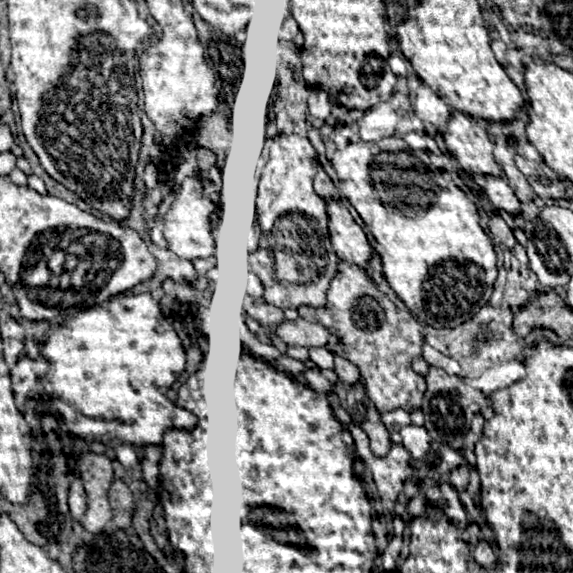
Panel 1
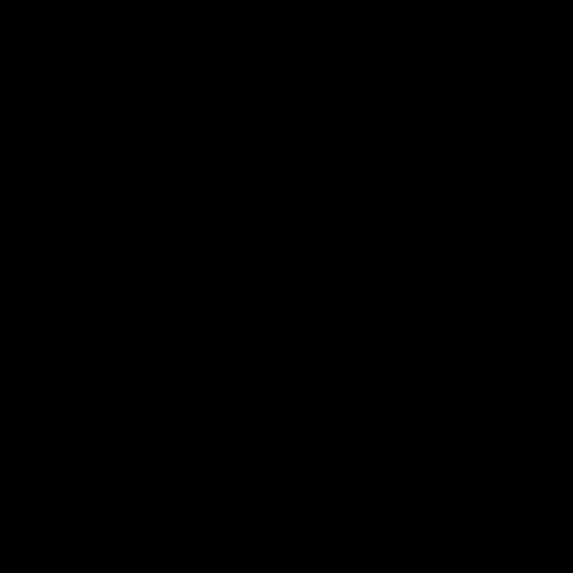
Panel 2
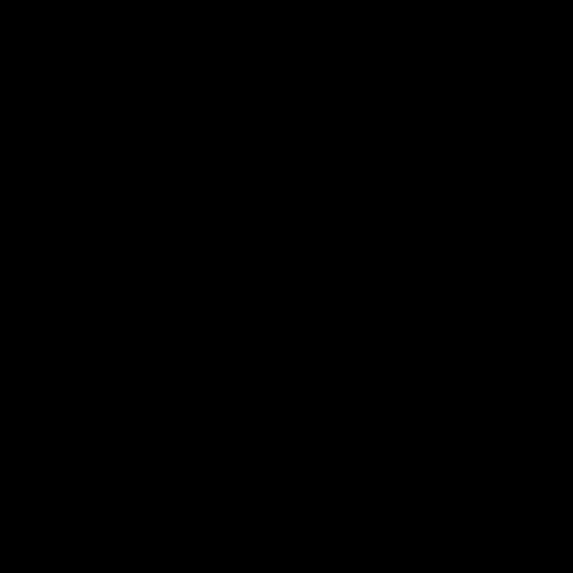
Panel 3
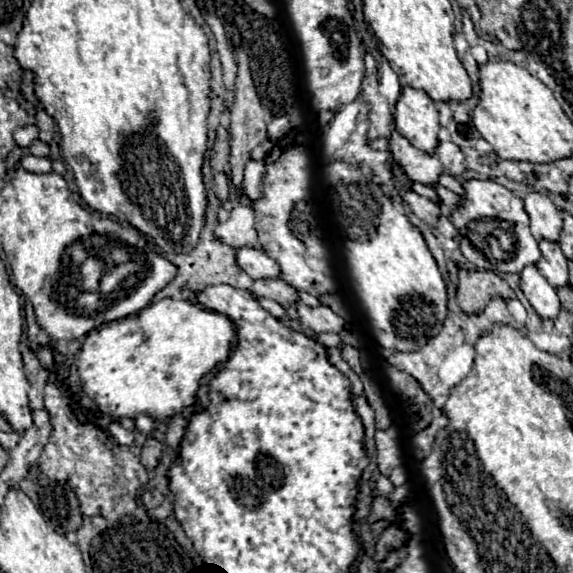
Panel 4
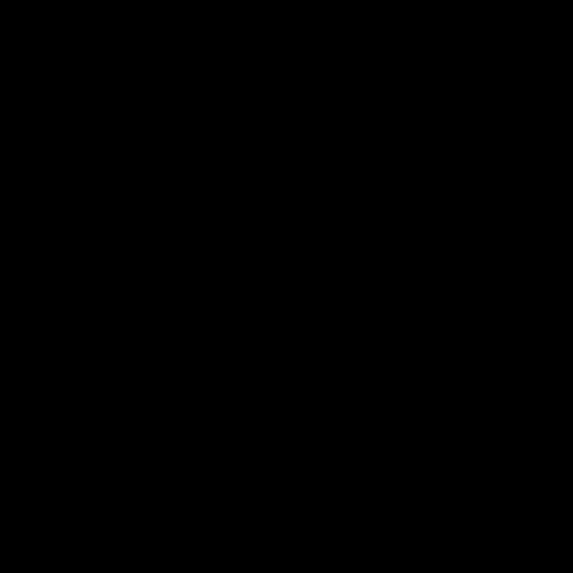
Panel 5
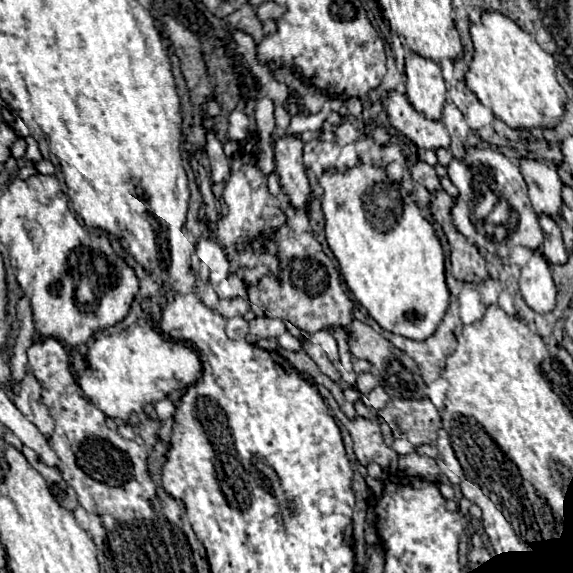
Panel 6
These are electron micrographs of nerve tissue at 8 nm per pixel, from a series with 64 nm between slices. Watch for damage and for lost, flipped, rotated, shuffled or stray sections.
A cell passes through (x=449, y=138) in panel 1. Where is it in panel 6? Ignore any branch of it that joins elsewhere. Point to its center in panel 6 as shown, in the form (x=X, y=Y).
(x=426, y=87)

